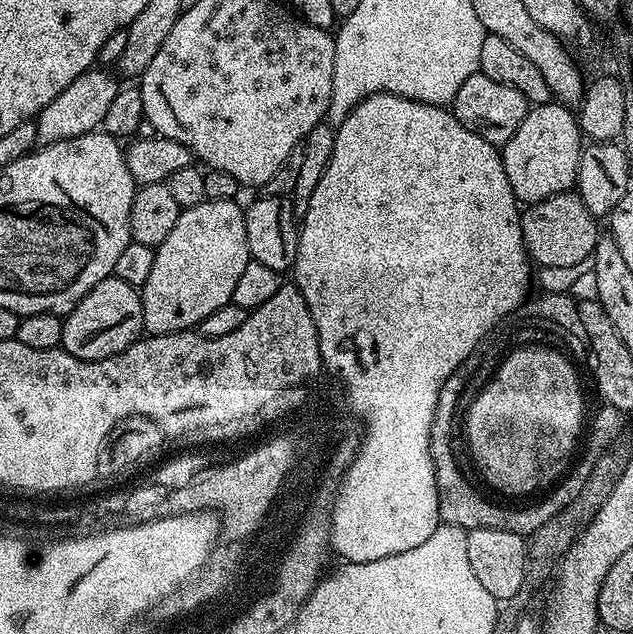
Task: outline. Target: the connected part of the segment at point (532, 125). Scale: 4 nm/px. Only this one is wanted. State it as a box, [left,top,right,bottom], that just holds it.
[501,103,581,203]

